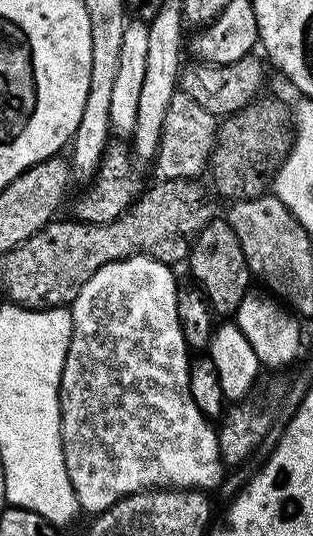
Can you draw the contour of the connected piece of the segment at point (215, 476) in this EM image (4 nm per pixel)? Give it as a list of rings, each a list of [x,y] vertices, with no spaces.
[[[130,256],[117,262],[109,262],[81,286],[81,294],[69,306],[73,330],[69,350],[65,354],[65,366],[61,370],[61,386],[59,387],[59,405],[61,406],[61,440],[65,454],[65,470],[69,470],[69,482],[75,491],[75,497],[84,513],[98,514],[111,508],[119,499],[134,492],[151,488],[174,489],[218,489],[225,475],[225,465],[219,453],[218,431],[211,425],[208,413],[197,410],[197,402],[193,402],[193,394],[189,394],[189,349],[183,337],[181,322],[177,318],[177,290],[180,281],[175,280],[172,265],[162,264],[148,256]]]

